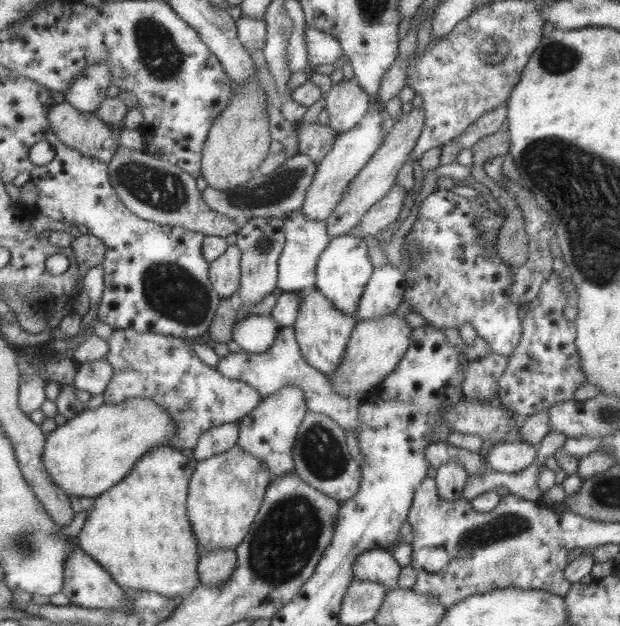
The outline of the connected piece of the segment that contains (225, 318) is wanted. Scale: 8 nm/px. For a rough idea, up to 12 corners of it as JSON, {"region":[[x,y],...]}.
{"region":[[237,291],[220,300],[207,329],[210,340],[232,340],[239,303]]}

